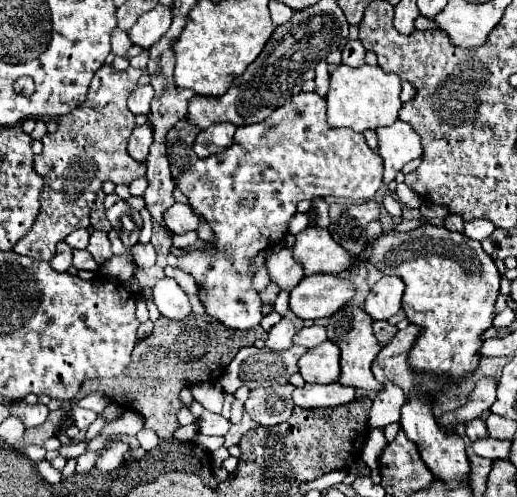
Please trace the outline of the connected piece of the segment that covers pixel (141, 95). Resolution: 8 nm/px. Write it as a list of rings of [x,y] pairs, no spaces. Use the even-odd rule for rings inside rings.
[[[150,85],[134,89],[134,91],[130,93],[130,97],[128,97],[128,109],[130,109],[134,115],[148,115],[148,113],[150,113],[152,95],[154,95],[154,89],[152,89]]]

